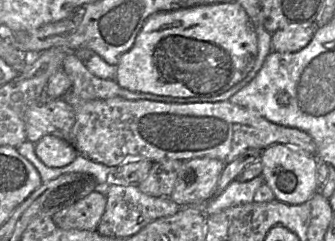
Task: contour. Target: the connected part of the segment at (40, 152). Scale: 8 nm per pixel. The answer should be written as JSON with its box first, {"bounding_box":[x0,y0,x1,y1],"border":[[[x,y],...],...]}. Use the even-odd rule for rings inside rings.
{"bounding_box":[34,135,78,167],"border":[[[46,135],[34,144],[36,156],[47,167],[65,167],[72,163],[78,155],[70,142],[53,135]]]}

